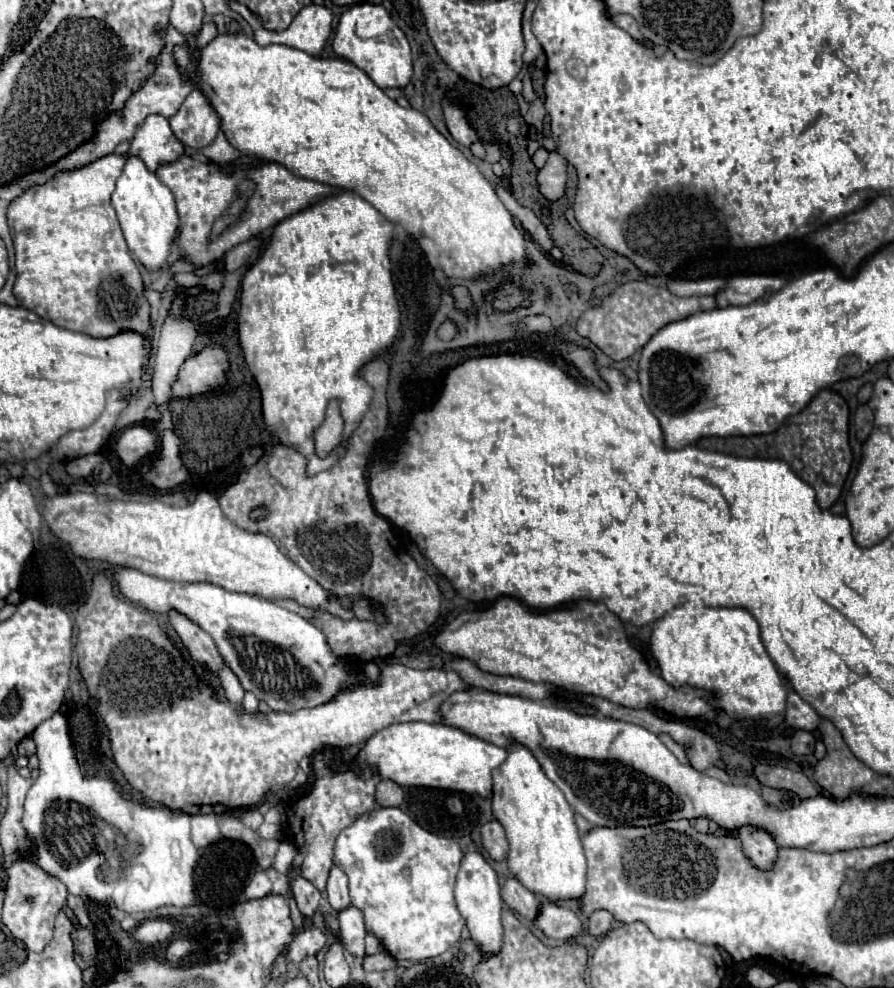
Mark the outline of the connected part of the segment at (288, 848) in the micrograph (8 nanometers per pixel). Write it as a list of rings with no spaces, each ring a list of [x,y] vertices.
[[[281,842],[279,850],[277,850],[277,856],[275,856],[275,862],[273,862],[273,866],[271,866],[271,868],[273,868],[273,870],[277,870],[277,872],[281,872],[281,874],[285,874],[285,872],[289,870],[289,866],[291,866],[291,862],[293,862],[295,854],[297,854],[297,848],[295,848],[293,844]]]

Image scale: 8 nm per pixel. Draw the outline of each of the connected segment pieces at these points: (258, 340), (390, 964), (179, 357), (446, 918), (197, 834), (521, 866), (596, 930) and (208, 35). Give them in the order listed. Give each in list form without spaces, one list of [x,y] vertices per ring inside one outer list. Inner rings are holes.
[[[339,192],[339,194],[331,194],[327,196],[325,200],[297,212],[297,214],[291,214],[287,216],[285,220],[281,220],[275,228],[273,228],[273,236],[271,236],[271,242],[269,246],[265,248],[265,252],[261,254],[261,258],[257,260],[257,264],[253,264],[245,278],[243,278],[243,284],[241,284],[241,310],[239,310],[239,340],[241,340],[241,346],[243,346],[243,352],[245,352],[245,360],[259,384],[259,390],[261,390],[261,402],[263,402],[263,420],[265,420],[265,426],[279,436],[281,444],[285,446],[295,446],[299,448],[307,458],[309,458],[309,464],[307,464],[307,472],[309,474],[317,474],[321,470],[327,470],[331,468],[331,464],[335,464],[339,460],[339,456],[343,454],[343,446],[339,446],[331,456],[327,458],[317,458],[313,452],[313,430],[323,422],[325,418],[325,408],[327,408],[327,402],[331,398],[339,398],[341,402],[341,412],[343,412],[343,418],[345,418],[345,438],[357,428],[361,416],[367,412],[369,408],[369,402],[371,402],[371,396],[373,396],[373,390],[371,386],[367,386],[367,382],[359,380],[357,378],[357,372],[359,368],[379,356],[379,352],[385,350],[387,354],[387,348],[391,346],[391,342],[395,340],[397,336],[397,330],[399,330],[399,304],[397,304],[397,298],[395,298],[395,286],[393,286],[393,274],[391,274],[391,260],[389,260],[389,248],[391,248],[391,238],[393,238],[393,228],[395,224],[385,220],[379,212],[375,212],[373,206],[369,206],[369,202],[365,202],[361,196],[353,194],[353,192]]]
[[[383,950],[375,956],[365,956],[363,958],[363,968],[367,972],[373,972],[373,970],[391,970],[391,968],[397,968],[397,962]]]
[[[189,288],[185,294],[177,296],[175,302],[171,304],[171,310],[161,326],[161,334],[157,338],[157,352],[155,352],[155,376],[153,376],[153,396],[155,396],[155,402],[157,406],[163,406],[163,404],[169,404],[171,402],[171,384],[179,372],[179,366],[181,362],[193,352],[193,342],[195,342],[195,336],[197,336],[197,330],[195,326],[189,322],[189,320],[183,320],[181,318],[181,306],[185,304],[187,296],[189,294],[199,294],[199,288]]]
[[[375,808],[373,812],[359,816],[355,824],[351,824],[339,834],[335,842],[333,862],[347,872],[351,904],[363,908],[367,932],[377,936],[383,948],[397,962],[405,962],[405,960],[419,962],[443,954],[445,950],[455,946],[457,940],[461,938],[465,920],[455,904],[453,890],[455,890],[455,880],[463,856],[465,852],[455,840],[435,836],[423,830],[403,810]]]
[[[215,814],[193,816],[191,818],[191,836],[193,836],[193,844],[197,848],[207,848],[209,844],[217,842],[221,838],[221,832],[217,830]]]
[[[513,740],[507,744],[505,772],[495,768],[491,774],[491,810],[495,820],[505,828],[509,840],[507,864],[511,874],[515,874],[525,888],[551,902],[583,896],[587,862],[573,820],[573,810],[563,792],[545,776],[537,758],[523,744]]]
[[[603,910],[593,912],[593,914],[589,916],[587,932],[589,932],[591,936],[603,936],[603,934],[607,934],[607,932],[611,930],[611,922],[613,922],[613,918],[611,918],[609,912],[603,912]]]
[[[205,22],[203,28],[201,28],[201,32],[199,32],[199,36],[197,36],[197,48],[209,44],[209,42],[215,38],[215,34],[217,34],[215,22]]]

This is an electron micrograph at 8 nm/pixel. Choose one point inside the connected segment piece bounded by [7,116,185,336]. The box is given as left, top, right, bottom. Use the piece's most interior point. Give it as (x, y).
(68, 241)

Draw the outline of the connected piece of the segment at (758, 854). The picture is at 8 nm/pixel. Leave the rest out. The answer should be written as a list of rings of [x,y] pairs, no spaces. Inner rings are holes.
[[[743,826],[739,828],[739,838],[743,840],[745,852],[757,868],[769,868],[777,856],[777,842],[765,828]]]

